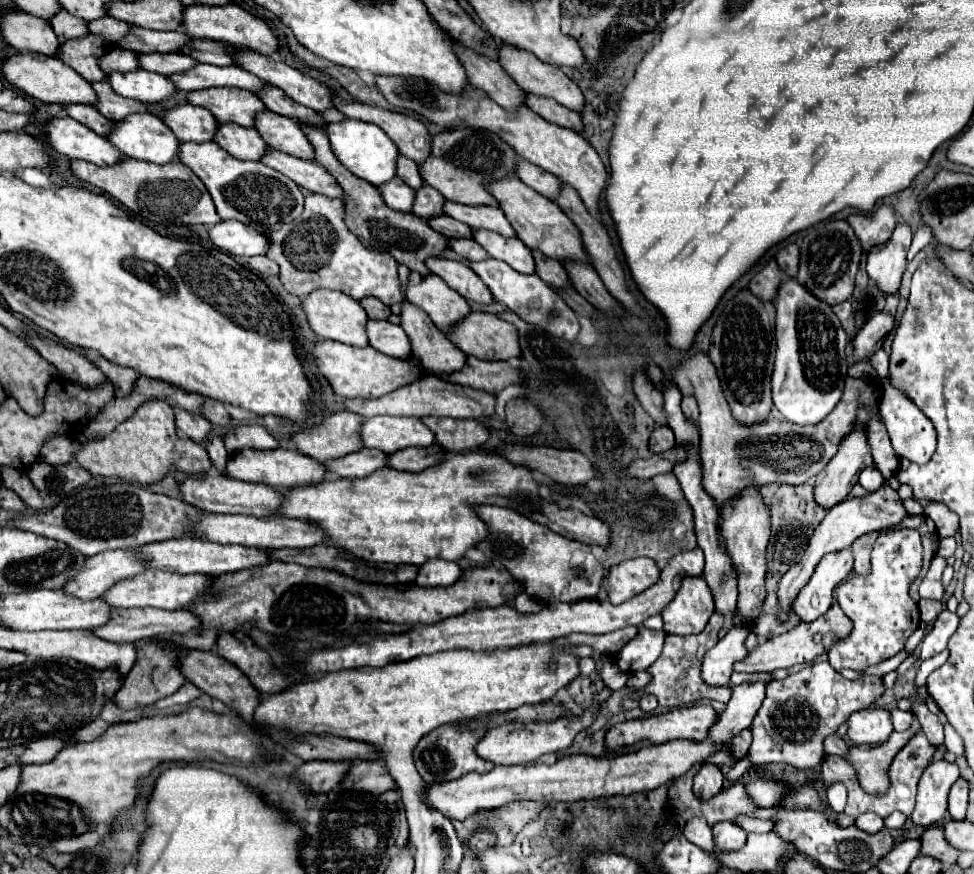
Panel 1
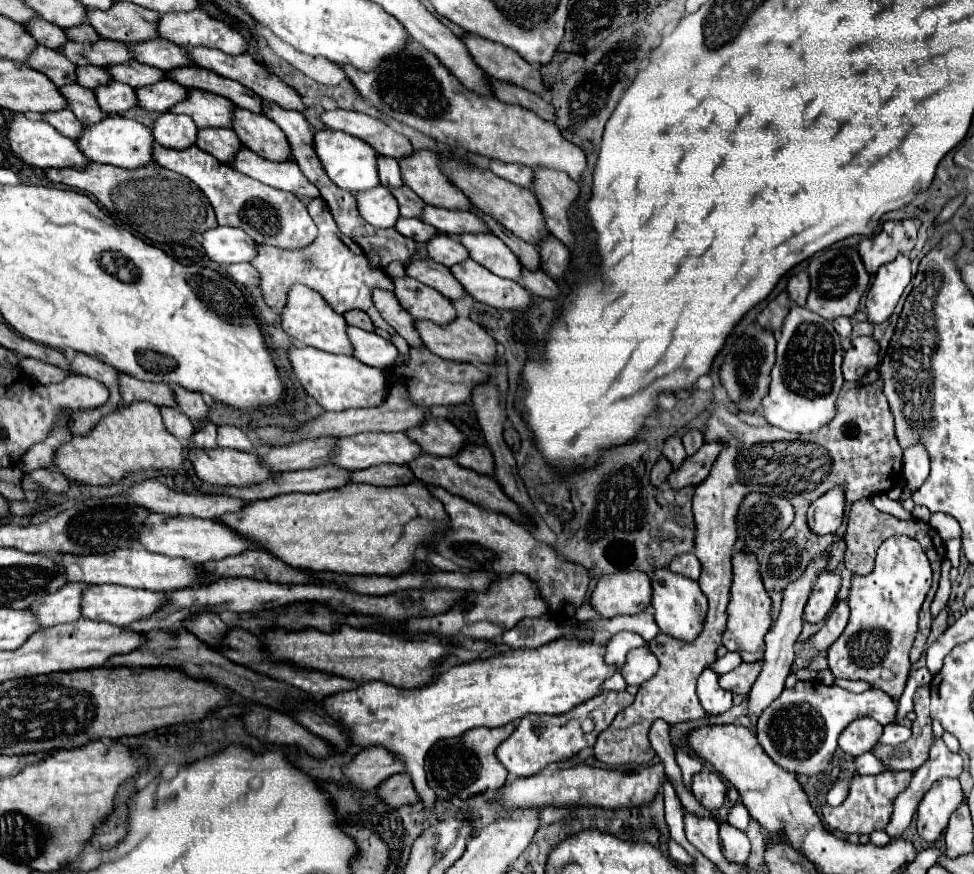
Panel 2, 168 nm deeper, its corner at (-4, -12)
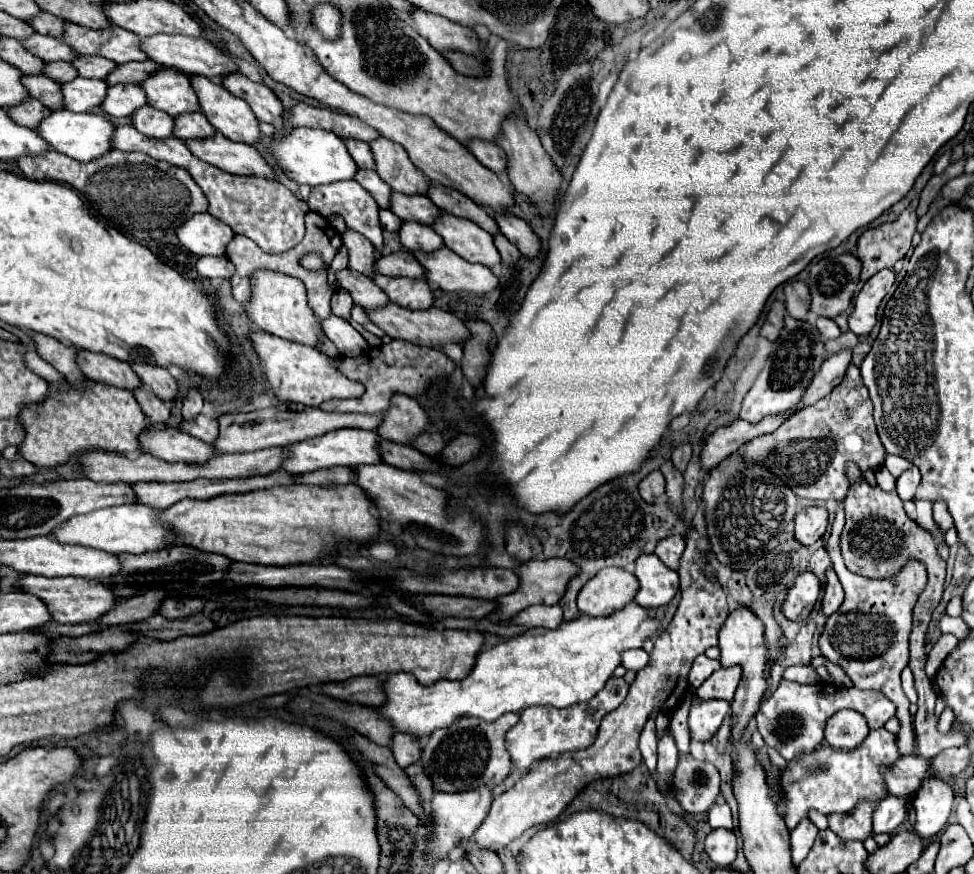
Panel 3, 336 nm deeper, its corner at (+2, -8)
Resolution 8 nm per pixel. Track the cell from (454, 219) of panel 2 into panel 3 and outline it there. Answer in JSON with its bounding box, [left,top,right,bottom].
[390,192,440,226]

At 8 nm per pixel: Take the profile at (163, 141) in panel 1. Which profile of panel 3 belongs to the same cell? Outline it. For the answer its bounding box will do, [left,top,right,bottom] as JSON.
[36,110,114,162]

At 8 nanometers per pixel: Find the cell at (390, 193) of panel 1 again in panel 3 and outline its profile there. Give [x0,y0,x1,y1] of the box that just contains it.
[308,180,382,250]

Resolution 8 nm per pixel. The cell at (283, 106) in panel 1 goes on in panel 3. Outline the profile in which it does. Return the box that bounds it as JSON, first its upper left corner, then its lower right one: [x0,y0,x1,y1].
[106,60,162,86]

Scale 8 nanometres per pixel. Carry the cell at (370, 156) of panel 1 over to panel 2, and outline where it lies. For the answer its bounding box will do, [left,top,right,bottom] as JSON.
[314,130,380,192]

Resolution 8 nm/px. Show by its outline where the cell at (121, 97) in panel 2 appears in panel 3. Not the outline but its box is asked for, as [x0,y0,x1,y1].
[62,78,108,112]

